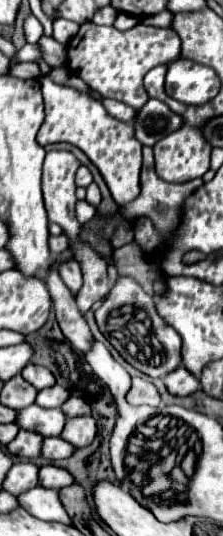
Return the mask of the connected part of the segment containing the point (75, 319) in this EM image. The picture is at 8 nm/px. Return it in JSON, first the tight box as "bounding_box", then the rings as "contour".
{"bounding_box":[46,266,92,352],"contour":[[[58,266],[50,268],[50,272],[46,276],[46,286],[50,290],[50,296],[54,302],[54,312],[56,312],[62,334],[70,340],[70,344],[76,350],[86,352],[86,348],[90,348],[90,336],[92,334],[90,334],[90,328],[88,328],[84,316],[78,312],[76,298],[72,296],[72,292],[62,282],[62,278],[58,274]]]}

